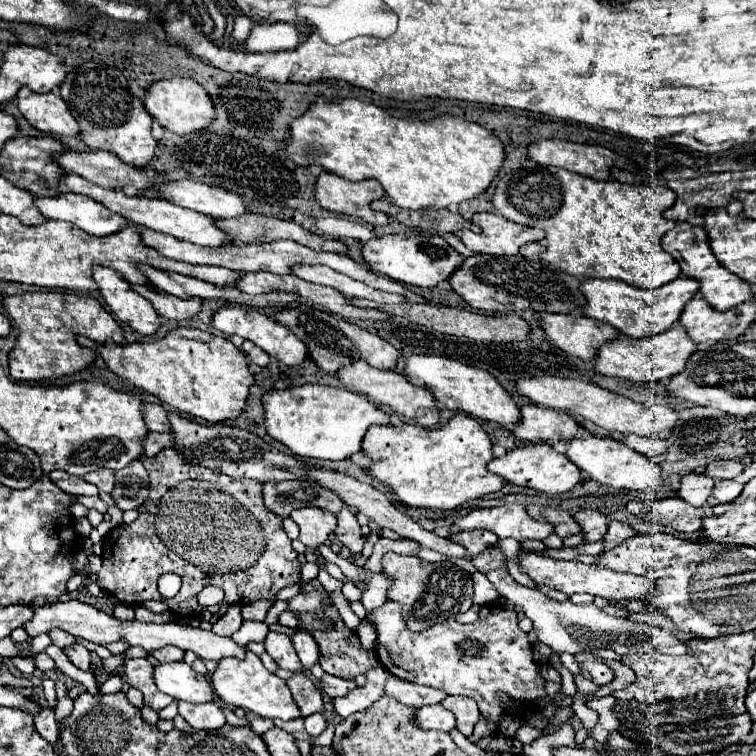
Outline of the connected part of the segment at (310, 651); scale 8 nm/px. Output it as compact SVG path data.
M300 630L298 634L292 636L292 642L294 642L294 648L298 652L298 658L300 658L304 670L310 670L314 664L318 664L320 648L316 648L316 640L308 632Z

